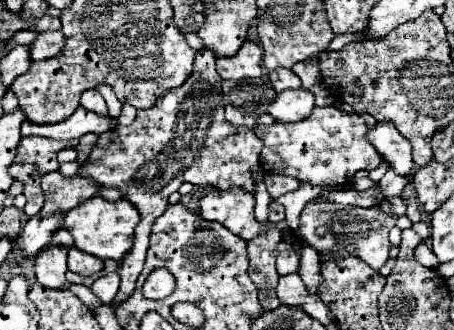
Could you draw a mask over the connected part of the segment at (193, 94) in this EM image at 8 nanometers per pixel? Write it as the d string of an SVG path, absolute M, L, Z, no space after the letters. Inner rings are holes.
M201 49L195 55L193 73L179 89L167 91L151 109L137 111L137 117L129 127L119 125L115 131L99 135L89 159L81 165L77 175L95 181L101 187L115 187L123 191L123 197L135 203L141 211L151 211L153 217L143 217L139 233L135 233L135 245L121 261L121 287L111 305L125 301L135 289L135 281L143 269L145 253L149 247L149 231L157 217L167 209L167 199L175 193L183 181L203 187L233 189L241 187L255 195L255 183L251 171L259 165L259 153L263 141L255 137L251 129L243 131L229 125L223 117L221 77L215 71L215 55L211 49ZM207 103L221 103L207 111Z

